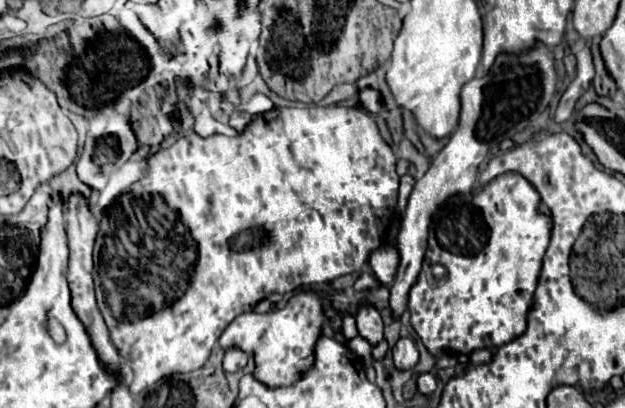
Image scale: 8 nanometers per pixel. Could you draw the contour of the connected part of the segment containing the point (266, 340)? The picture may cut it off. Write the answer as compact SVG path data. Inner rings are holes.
M301 292L293 296L281 310L271 310L265 314L247 312L237 316L219 336L217 344L221 348L253 350L257 366L253 376L271 388L289 386L301 378L301 370L309 368L315 361L314 346L323 322L325 316L321 310L321 298L313 292Z

